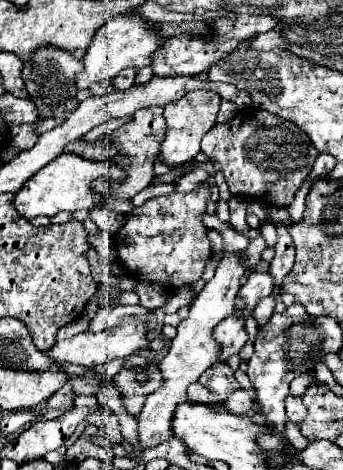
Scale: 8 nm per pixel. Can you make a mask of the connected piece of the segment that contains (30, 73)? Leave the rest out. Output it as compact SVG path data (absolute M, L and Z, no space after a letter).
M47 45L39 47L29 55L29 59L23 63L21 75L25 81L25 89L29 93L29 99L35 103L37 113L41 119L65 119L69 113L77 109L77 73L83 69L83 61L75 59L69 51L63 51L59 47Z

